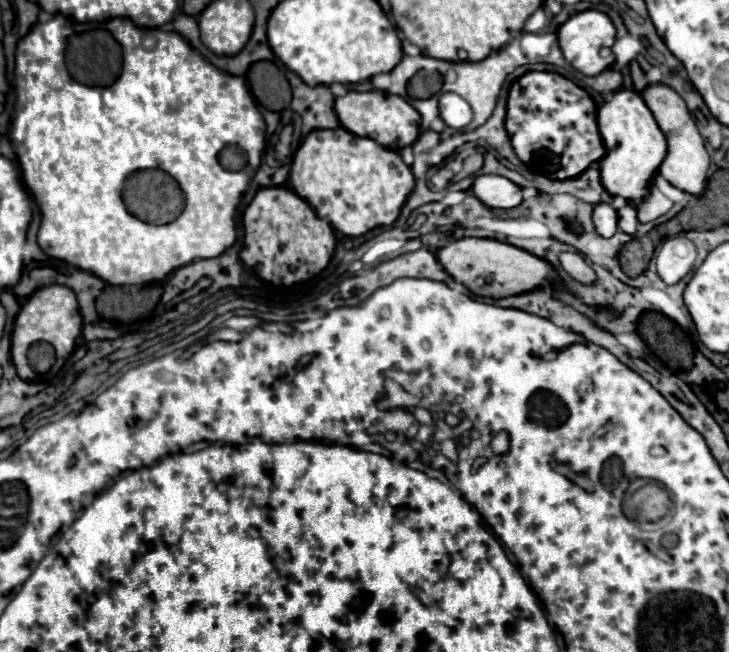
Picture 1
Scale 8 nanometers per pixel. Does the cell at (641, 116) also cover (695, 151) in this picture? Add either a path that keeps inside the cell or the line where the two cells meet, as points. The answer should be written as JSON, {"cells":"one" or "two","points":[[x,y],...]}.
{"cells":"two","points":[[641,93],[642,100],[648,105],[650,112],[654,115],[660,130],[662,130],[667,140],[667,154],[662,163]]}

